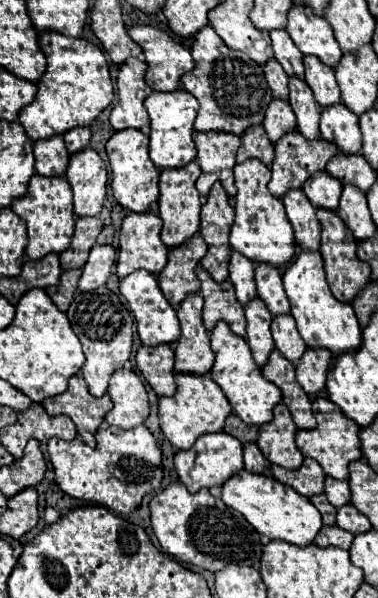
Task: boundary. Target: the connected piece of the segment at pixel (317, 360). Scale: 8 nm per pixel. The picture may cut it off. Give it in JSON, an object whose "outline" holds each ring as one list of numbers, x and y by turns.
{"outline":[[308,349,296,365,296,377,302,389,312,397,326,387,326,375,330,369,332,353,320,349]]}

